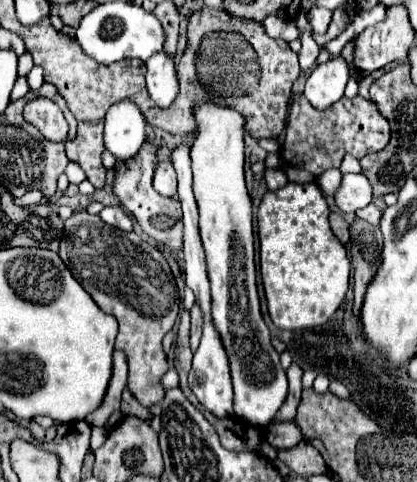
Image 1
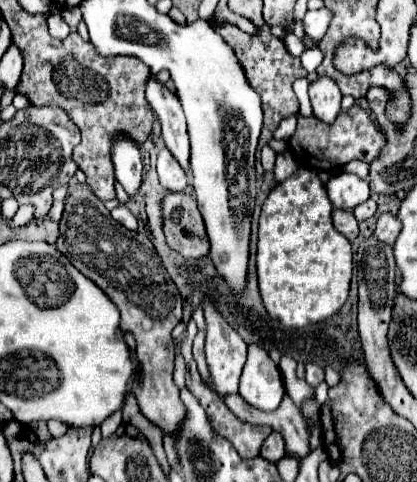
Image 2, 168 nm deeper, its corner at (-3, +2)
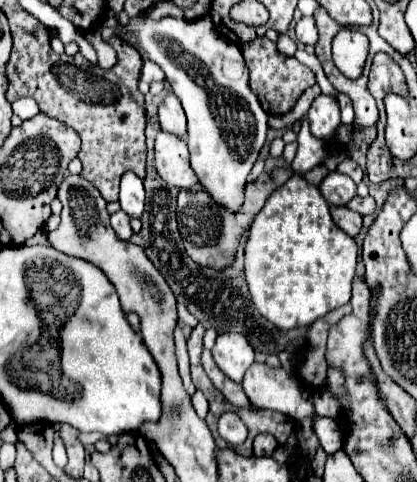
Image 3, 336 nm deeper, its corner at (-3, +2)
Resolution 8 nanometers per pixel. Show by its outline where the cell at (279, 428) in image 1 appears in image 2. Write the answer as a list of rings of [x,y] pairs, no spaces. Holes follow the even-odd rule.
[[[273,431],[273,433],[263,441],[261,457],[265,457],[265,459],[271,461],[271,463],[277,463],[281,457],[285,457],[285,443],[283,443],[283,437],[281,437],[279,433]]]

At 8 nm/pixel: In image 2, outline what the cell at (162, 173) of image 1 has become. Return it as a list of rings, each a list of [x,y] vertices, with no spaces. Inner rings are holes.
[[[163,149],[157,157],[157,173],[167,191],[183,191],[187,187],[187,175],[183,173],[183,167],[167,149]]]

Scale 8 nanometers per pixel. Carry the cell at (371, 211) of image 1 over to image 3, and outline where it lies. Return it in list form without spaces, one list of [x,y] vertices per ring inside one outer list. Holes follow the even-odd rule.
[[[353,197],[347,203],[347,207],[357,211],[359,215],[371,215],[375,211],[375,201],[373,201],[373,197]]]

